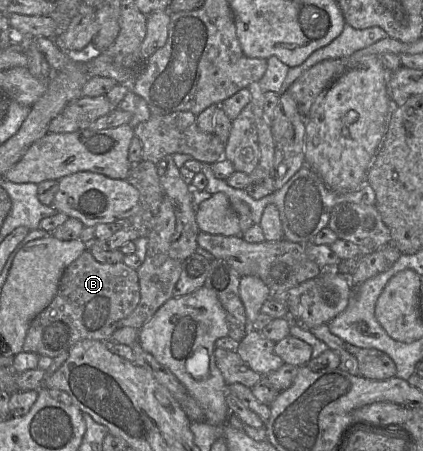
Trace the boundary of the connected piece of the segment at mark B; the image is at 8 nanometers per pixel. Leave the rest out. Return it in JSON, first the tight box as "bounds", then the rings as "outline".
{"bounds":[23,250,140,358],"outline":[[[86,250],[66,267],[55,297],[31,321],[23,344],[23,351],[55,358],[63,353],[68,353],[72,346],[82,340],[109,342],[112,334],[118,329],[119,322],[135,310],[139,301],[140,285],[136,270],[123,262],[100,263],[91,255],[89,250]]]}

